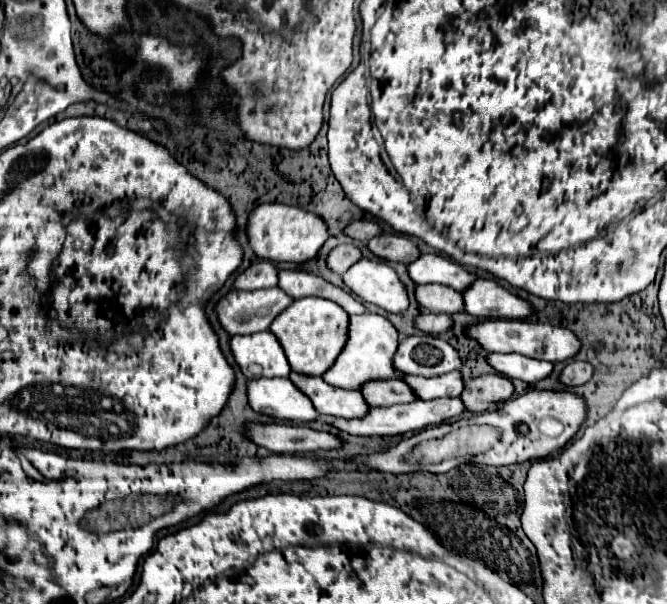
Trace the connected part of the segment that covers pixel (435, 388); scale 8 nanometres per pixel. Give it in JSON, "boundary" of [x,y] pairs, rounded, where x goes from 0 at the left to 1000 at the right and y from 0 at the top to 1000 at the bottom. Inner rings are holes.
{"boundary":[[[682,613],[664,623],[652,626],[634,626],[634,623],[610,623],[607,632],[622,646],[628,662],[652,662],[664,656],[691,656],[694,649],[694,623]]]}

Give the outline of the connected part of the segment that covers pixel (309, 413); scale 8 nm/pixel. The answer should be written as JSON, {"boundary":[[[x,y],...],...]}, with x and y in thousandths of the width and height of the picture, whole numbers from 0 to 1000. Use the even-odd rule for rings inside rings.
{"boundary":[[[433,626],[373,629],[370,642],[373,669],[388,685],[433,699],[469,699],[478,692],[466,662]]]}

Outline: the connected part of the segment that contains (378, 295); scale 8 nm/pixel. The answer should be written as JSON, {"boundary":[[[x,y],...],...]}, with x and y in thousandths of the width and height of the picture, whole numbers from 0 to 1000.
{"boundary":[[[541,427],[517,454],[514,467],[547,500],[565,503],[568,510],[601,520],[613,510],[613,490],[607,470],[598,464],[592,447],[577,434]]]}

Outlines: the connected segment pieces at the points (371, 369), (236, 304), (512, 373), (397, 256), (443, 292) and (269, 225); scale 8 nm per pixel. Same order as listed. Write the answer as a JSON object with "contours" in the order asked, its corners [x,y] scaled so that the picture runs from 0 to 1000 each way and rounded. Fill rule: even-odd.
{"contours":[[[[553,517],[541,523],[526,523],[523,563],[514,583],[508,586],[505,599],[484,619],[484,629],[502,642],[541,646],[541,639],[556,629],[607,626],[604,616],[589,609],[589,589],[595,583],[595,570],[598,570],[598,550],[580,526],[568,520],[553,520]]],[[[397,477],[379,483],[349,480],[325,507],[328,533],[343,553],[382,553],[400,546],[439,493],[424,480]]],[[[733,586],[730,596],[736,599],[736,606],[745,616],[751,616],[751,619],[757,619],[763,626],[778,626],[784,632],[814,629],[829,613],[826,599],[790,593],[784,586]]],[[[571,387],[565,394],[556,394],[556,401],[550,404],[553,414],[577,430],[589,430],[589,434],[604,434],[604,437],[616,437],[622,427],[631,424],[628,411],[607,391],[598,387]]],[[[661,470],[625,474],[622,490],[628,503],[637,507],[643,517],[667,517],[667,520],[694,517],[694,487],[676,480],[673,474],[661,474]]],[[[391,338],[373,358],[370,391],[379,417],[394,430],[454,437],[475,424],[475,417],[493,394],[493,377],[490,368],[469,351],[427,338]]]]}

